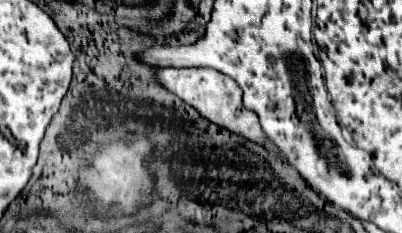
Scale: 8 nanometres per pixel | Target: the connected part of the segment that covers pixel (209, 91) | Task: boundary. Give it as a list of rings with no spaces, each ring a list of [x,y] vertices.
[[[167,67],[167,69],[159,69],[159,71],[157,71],[157,77],[159,77],[161,85],[165,85],[171,93],[175,93],[177,97],[181,97],[181,99],[183,99],[185,103],[189,103],[191,107],[195,107],[203,117],[207,117],[207,119],[213,121],[215,125],[225,127],[225,129],[229,129],[231,133],[241,135],[241,137],[245,137],[247,141],[261,145],[263,149],[271,151],[275,157],[281,157],[279,147],[273,145],[273,143],[265,137],[265,133],[263,133],[261,125],[259,125],[257,113],[253,113],[251,109],[247,109],[247,107],[243,105],[243,101],[241,101],[241,89],[239,89],[239,85],[237,85],[231,77],[227,77],[227,75],[223,75],[223,73],[215,71],[215,69],[203,69],[203,67],[187,67],[187,69]]]

